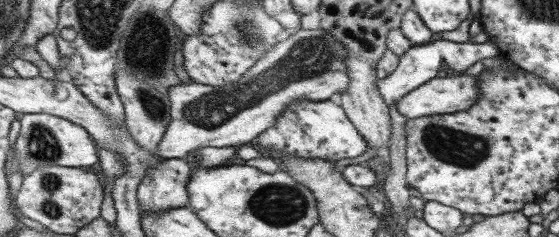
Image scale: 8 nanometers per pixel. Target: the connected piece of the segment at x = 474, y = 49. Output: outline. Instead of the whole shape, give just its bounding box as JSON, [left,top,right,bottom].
[377,37,500,105]

